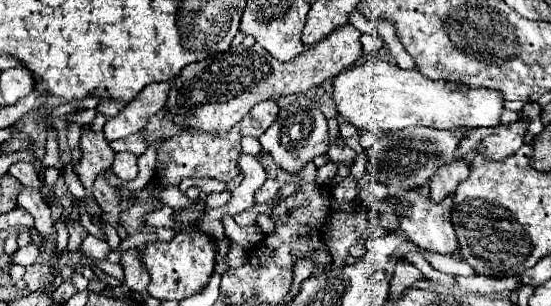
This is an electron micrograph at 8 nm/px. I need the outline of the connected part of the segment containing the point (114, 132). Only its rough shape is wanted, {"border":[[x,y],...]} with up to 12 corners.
{"border":[[171,81],[147,85],[137,101],[107,119],[109,141],[143,129],[169,95]]}

